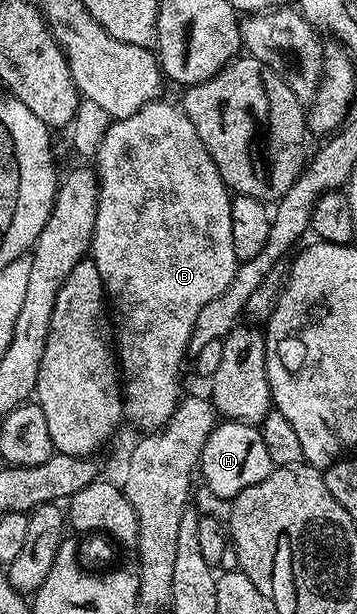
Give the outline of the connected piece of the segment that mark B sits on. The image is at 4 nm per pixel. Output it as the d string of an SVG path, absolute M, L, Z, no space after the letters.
M164 99L147 102L128 117L112 120L99 143L99 150L93 154L93 165L99 179L99 202L97 203L97 223L91 236L90 260L95 262L97 271L101 271L103 291L109 302L109 313L113 318L113 337L117 342L117 360L121 370L121 392L123 394L123 411L126 420L132 421L139 431L156 431L163 428L179 406L179 368L187 357L187 344L193 331L197 315L205 303L212 302L233 283L235 270L240 265L233 251L233 215L231 214L232 194L217 171L205 143L197 135L197 127L188 119L178 104L170 105Z

